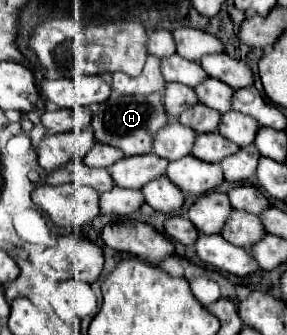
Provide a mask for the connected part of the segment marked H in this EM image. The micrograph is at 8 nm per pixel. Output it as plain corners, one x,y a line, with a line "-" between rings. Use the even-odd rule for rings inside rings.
160,93
150,95
112,95
108,101
100,103
94,117
92,117
92,129
94,137
100,143
118,147
124,155
142,155
150,153
152,147
152,135
168,121
166,113
162,111
-
156,119
156,125
154,125

